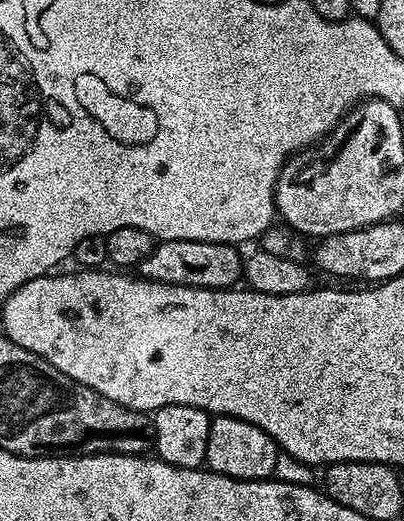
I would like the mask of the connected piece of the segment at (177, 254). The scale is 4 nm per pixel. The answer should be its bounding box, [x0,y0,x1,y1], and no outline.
[138,240,242,290]

